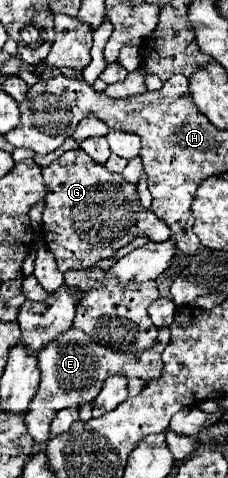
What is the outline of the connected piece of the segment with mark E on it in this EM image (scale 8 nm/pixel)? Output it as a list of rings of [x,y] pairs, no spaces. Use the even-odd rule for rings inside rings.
[[[71,328],[69,332],[61,334],[57,340],[53,340],[47,348],[43,348],[37,354],[37,368],[41,372],[41,384],[24,416],[28,434],[31,434],[31,438],[39,444],[47,442],[49,424],[55,412],[61,408],[79,406],[83,402],[95,400],[107,376],[113,376],[115,372],[127,376],[127,384],[129,384],[127,390],[131,396],[139,394],[151,380],[157,380],[161,376],[163,372],[161,352],[169,344],[169,336],[171,336],[169,328],[159,328],[157,346],[153,350],[139,352],[139,354],[125,354],[125,352],[113,352],[111,348],[97,344],[95,340],[91,340],[91,336],[87,336],[85,332],[77,328]]]

